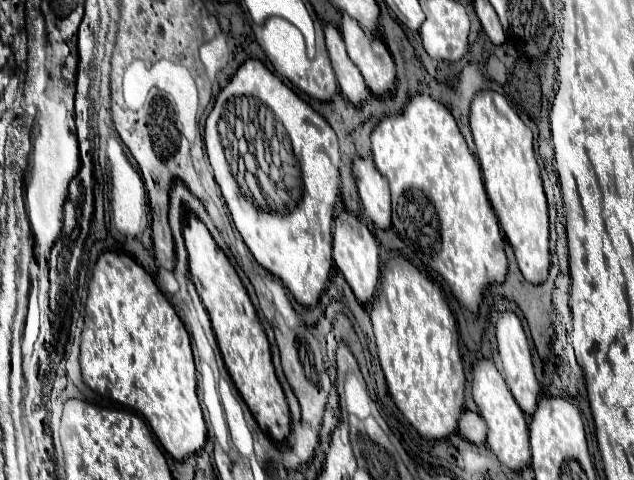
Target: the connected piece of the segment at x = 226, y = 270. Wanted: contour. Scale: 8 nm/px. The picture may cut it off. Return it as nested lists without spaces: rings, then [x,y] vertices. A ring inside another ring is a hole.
[[[197,214],[189,216],[189,220],[183,228],[183,238],[185,238],[187,254],[189,254],[189,272],[191,272],[193,284],[209,312],[225,366],[227,366],[239,394],[243,396],[249,410],[253,412],[257,424],[261,426],[261,430],[265,430],[265,434],[271,440],[283,442],[291,432],[291,414],[289,414],[289,406],[285,400],[285,392],[275,376],[269,340],[267,340],[263,326],[259,322],[259,316],[249,300],[249,294],[241,282],[241,278],[237,276],[235,268],[231,266],[229,258],[217,246],[211,232],[197,218]],[[287,420],[289,420],[289,426],[287,426]]]

